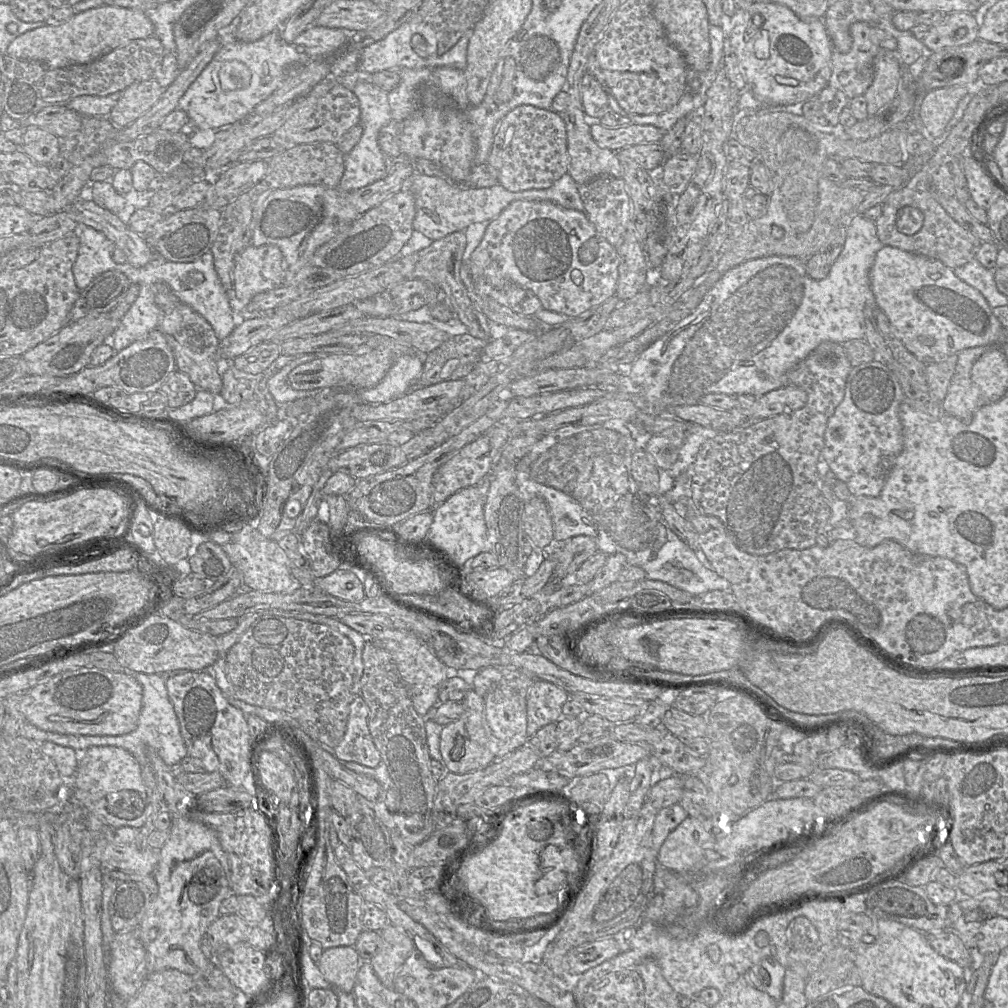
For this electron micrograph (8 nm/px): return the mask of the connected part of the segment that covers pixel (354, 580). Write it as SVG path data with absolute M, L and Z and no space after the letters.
M337 569L318 579L318 586L329 595L346 601L359 602L365 598L362 581L354 572L347 569Z

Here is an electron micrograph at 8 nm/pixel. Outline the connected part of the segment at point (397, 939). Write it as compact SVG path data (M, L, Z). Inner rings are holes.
M392 924L376 931L380 932L381 942L370 963L381 983L389 989L394 989L395 975L415 949L414 944L405 933Z

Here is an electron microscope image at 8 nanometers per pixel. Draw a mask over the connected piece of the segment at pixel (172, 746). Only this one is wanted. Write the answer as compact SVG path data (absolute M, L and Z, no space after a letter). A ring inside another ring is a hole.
M130 673L140 683L143 689L142 708L140 711L138 725L135 730L128 734L118 736L98 736L98 735L73 735L48 732L37 728L29 722L25 722L19 729L19 735L39 743L53 742L55 744L71 747L76 751L85 751L91 746L117 746L127 750L138 761L141 766L141 774L148 796L151 794L151 802L163 800L159 791L156 777L150 766L147 757L147 748L153 748L162 758L166 765L172 766L179 763L188 755L187 747L183 741L177 715L170 701L165 680L160 674Z

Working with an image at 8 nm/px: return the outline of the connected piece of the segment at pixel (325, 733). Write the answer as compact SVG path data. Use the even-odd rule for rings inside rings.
M261 615L229 649L226 656L226 675L233 686L236 698L250 705L286 712L299 722L303 731L312 739L318 741L326 748L334 749L337 745L339 745L345 735L350 713L350 705L357 696L353 694L353 679L355 671L354 653L355 648L352 641L345 635L327 625L298 620L295 618L285 618L278 615Z

